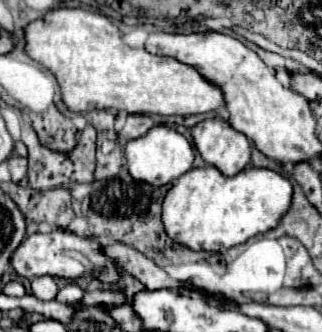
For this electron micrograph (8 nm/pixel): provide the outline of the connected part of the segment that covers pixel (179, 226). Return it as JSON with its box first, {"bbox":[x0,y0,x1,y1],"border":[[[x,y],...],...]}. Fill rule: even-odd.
{"bbox":[161,166,291,252],"border":[[[213,166],[185,172],[165,194],[161,222],[167,236],[191,250],[223,252],[257,234],[273,230],[291,204],[291,182],[265,168],[245,168],[235,176],[223,176]]]}

